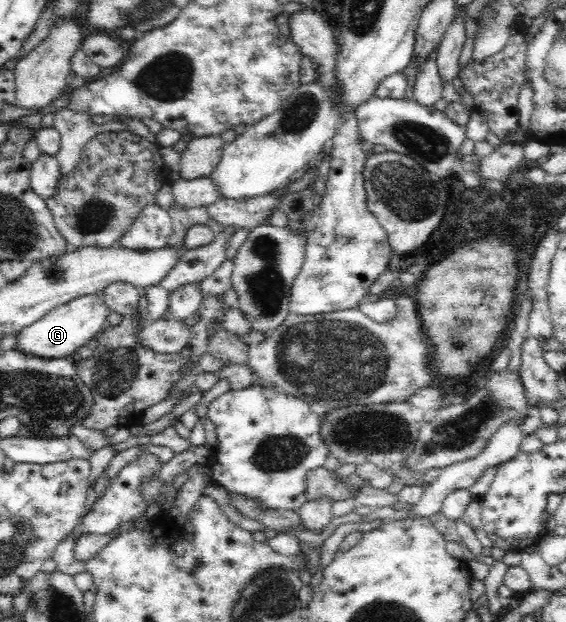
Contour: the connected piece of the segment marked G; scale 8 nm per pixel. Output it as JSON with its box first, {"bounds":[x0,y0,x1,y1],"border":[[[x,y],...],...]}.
{"bounds":[16,292,110,358],"border":[[[103,292],[79,296],[50,310],[43,318],[18,332],[16,348],[24,353],[41,358],[63,358],[73,354],[88,340],[107,327],[106,317],[110,311],[104,301]]]}

